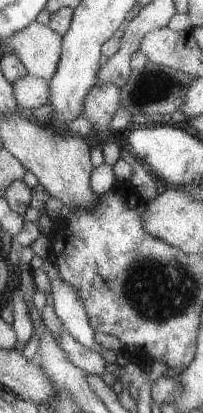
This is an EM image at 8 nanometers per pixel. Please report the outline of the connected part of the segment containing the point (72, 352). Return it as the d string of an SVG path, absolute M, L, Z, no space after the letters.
M66 328L60 329L60 337L58 339L60 339L60 349L64 350L72 365L86 373L96 374L97 376L102 375L105 361L99 352L94 352L84 347L84 345L80 345L73 337L68 335Z

